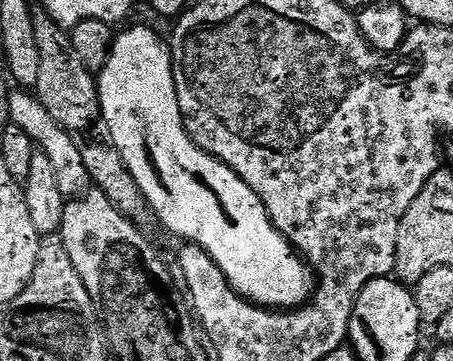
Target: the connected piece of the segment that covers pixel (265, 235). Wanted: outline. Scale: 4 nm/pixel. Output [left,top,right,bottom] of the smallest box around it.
[96,26,314,312]

